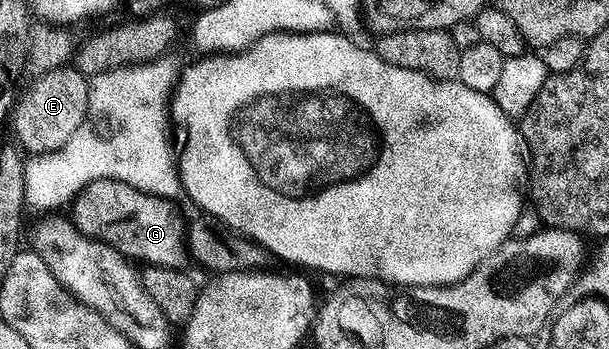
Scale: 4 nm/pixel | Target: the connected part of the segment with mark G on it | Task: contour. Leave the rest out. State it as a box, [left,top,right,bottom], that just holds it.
[69,179,189,269]

